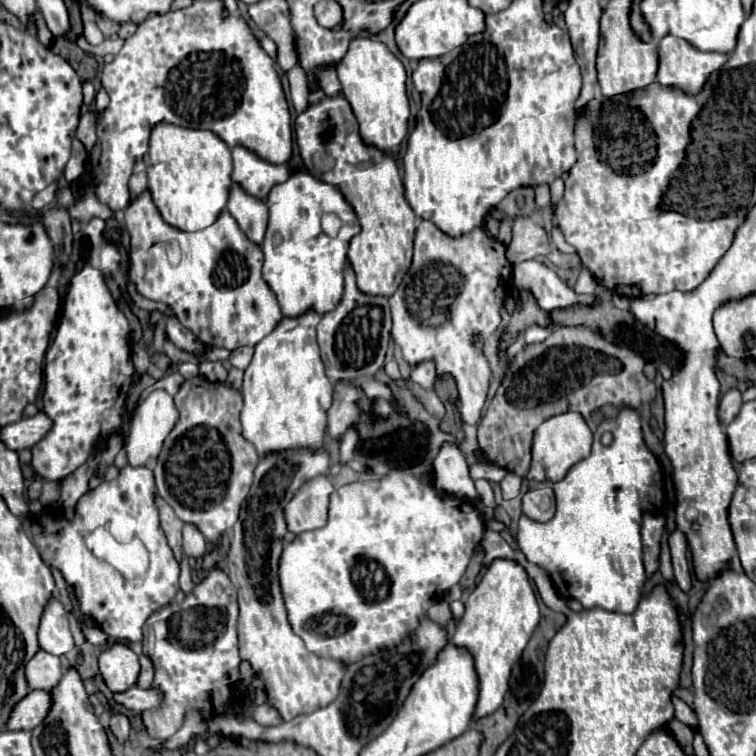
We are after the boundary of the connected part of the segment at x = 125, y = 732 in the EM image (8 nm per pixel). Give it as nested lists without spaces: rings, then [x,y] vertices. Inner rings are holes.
[[[112,715],[110,729],[124,743],[128,739],[128,735],[130,735],[130,721],[128,721],[128,717],[126,715]]]

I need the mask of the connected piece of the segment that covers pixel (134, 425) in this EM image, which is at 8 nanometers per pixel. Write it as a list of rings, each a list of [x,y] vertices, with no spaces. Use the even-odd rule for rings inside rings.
[[[158,389],[158,391],[152,391],[144,403],[136,409],[132,421],[130,421],[130,431],[128,431],[128,439],[124,443],[124,449],[126,449],[126,455],[128,455],[128,463],[132,467],[144,467],[148,465],[150,461],[154,461],[160,451],[162,451],[162,443],[164,439],[168,437],[168,433],[174,429],[174,425],[178,423],[178,411],[174,407],[174,401],[172,401],[172,395],[168,395],[166,391]]]

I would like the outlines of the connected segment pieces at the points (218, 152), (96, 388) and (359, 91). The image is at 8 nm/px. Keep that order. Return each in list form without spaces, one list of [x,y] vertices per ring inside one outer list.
[[[158,123],[150,135],[148,191],[162,219],[180,231],[200,231],[210,227],[226,207],[230,193],[232,157],[228,145],[212,131],[184,129]]]
[[[86,265],[80,273],[76,273],[70,281],[70,289],[64,303],[64,313],[56,331],[52,345],[46,351],[46,365],[44,365],[44,413],[52,419],[52,429],[40,439],[32,451],[32,469],[46,481],[62,481],[70,473],[74,473],[80,465],[88,461],[92,455],[92,445],[100,441],[108,441],[112,435],[120,435],[124,427],[124,413],[126,413],[126,395],[128,389],[136,381],[136,367],[132,361],[132,347],[130,347],[130,327],[124,313],[118,309],[116,301],[112,299],[104,275]]]
[[[358,37],[350,43],[348,53],[336,65],[342,93],[352,105],[352,111],[360,125],[360,137],[366,145],[380,149],[388,157],[400,153],[402,141],[408,137],[410,105],[406,95],[406,71],[402,61],[390,53],[390,49],[368,37]]]

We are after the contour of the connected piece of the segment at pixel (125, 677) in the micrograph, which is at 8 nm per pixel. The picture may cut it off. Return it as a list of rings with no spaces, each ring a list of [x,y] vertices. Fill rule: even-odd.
[[[114,643],[106,651],[102,651],[98,665],[106,685],[114,693],[124,693],[134,687],[140,675],[138,655],[124,643]]]

